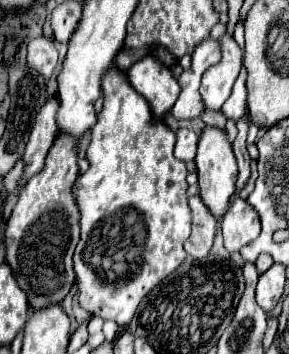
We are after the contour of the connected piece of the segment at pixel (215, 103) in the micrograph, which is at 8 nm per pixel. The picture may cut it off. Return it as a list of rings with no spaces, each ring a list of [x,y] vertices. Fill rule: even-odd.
[[[230,34],[222,36],[222,58],[216,68],[208,68],[202,76],[200,94],[206,110],[220,110],[228,100],[236,76],[242,66],[242,50]]]

